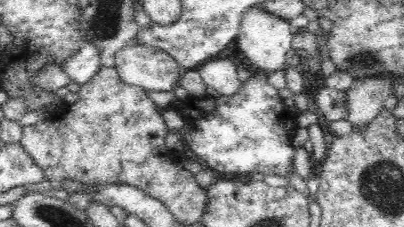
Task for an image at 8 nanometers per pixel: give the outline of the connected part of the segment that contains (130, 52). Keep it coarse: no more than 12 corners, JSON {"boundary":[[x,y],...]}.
{"boundary":[[140,45],[118,49],[128,85],[172,91],[184,73],[171,55]]}

